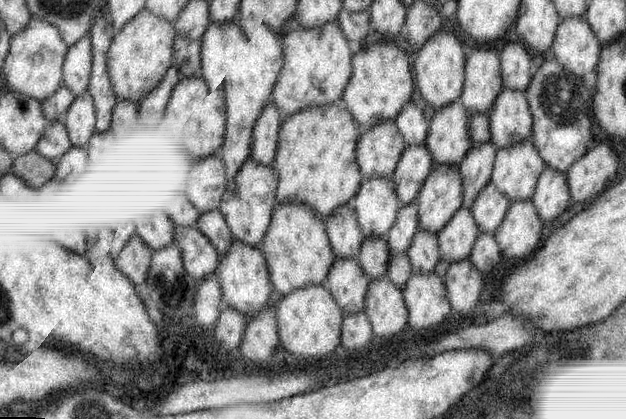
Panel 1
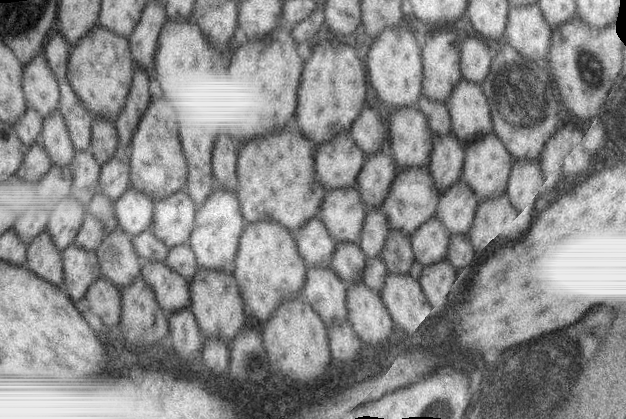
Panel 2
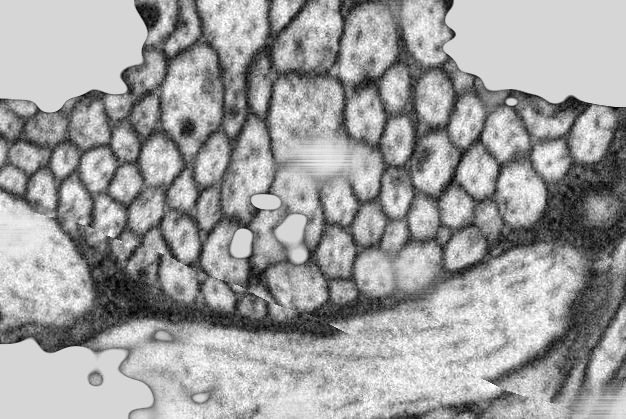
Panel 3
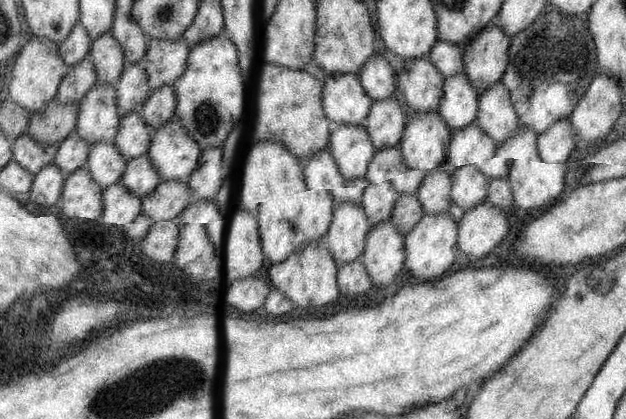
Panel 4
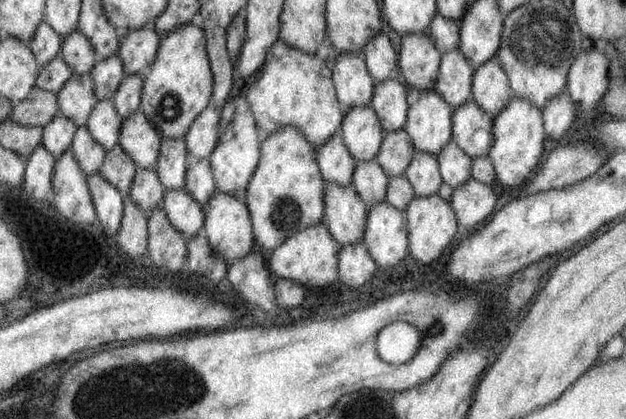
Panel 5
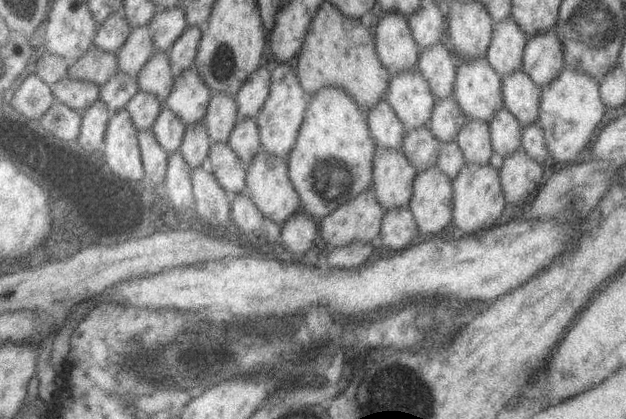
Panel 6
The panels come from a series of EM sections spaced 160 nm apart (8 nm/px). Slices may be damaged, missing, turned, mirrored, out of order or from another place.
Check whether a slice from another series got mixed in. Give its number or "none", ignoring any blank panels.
none

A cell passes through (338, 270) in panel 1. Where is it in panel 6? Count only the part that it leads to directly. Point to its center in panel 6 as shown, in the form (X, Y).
(393, 175)

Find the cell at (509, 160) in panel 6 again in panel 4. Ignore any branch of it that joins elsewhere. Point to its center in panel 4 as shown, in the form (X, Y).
(481, 226)

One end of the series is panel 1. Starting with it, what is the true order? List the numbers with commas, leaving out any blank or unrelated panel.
1, 2, 3, 4, 5, 6

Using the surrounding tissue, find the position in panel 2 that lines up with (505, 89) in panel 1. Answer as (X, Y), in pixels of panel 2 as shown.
(468, 100)

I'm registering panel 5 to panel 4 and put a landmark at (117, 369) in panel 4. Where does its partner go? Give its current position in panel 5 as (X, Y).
(90, 372)

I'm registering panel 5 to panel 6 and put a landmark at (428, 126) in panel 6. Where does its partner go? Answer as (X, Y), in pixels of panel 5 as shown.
(375, 143)

